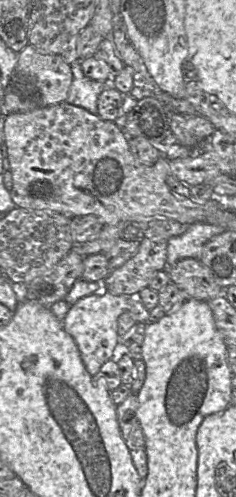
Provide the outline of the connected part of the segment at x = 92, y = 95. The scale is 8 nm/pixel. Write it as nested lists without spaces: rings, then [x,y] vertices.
[[[81,61],[70,64],[72,71],[72,83],[66,98],[66,102],[82,107],[92,115],[98,115],[97,102],[101,92],[110,82],[101,82],[86,77],[81,68]]]

